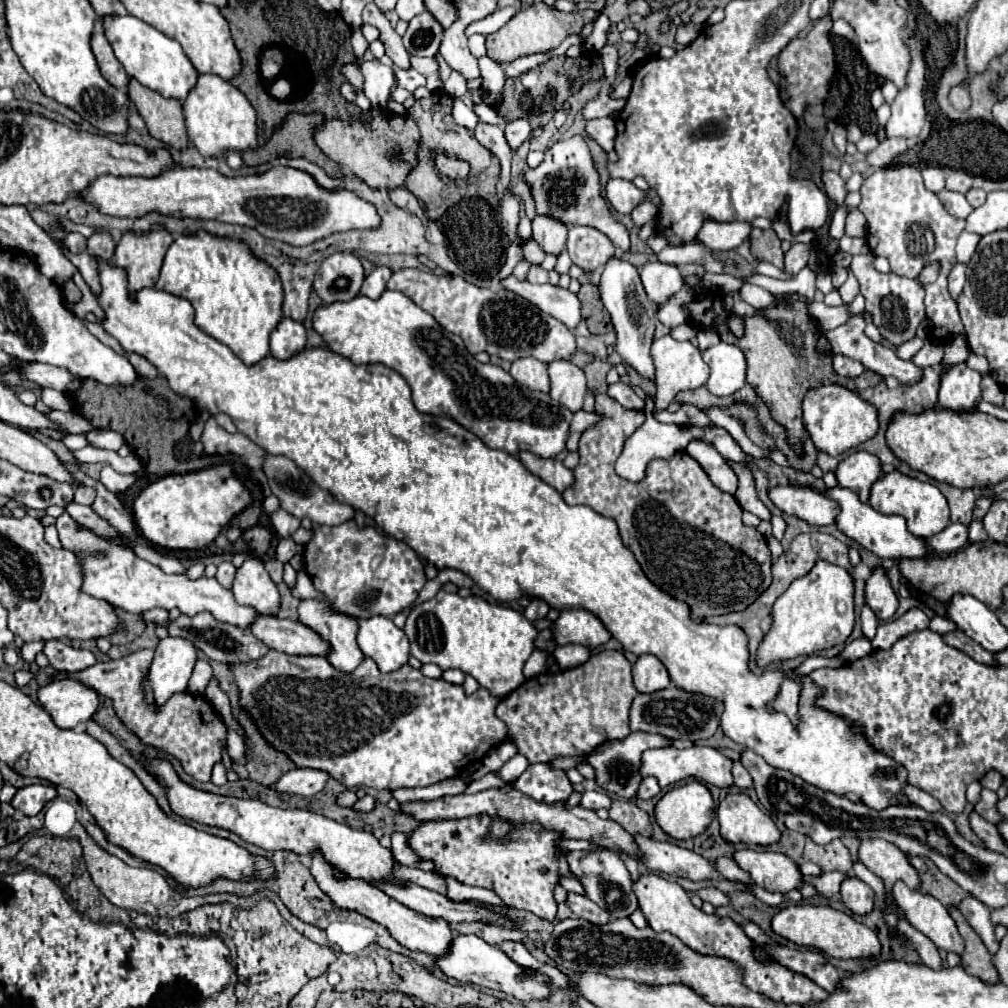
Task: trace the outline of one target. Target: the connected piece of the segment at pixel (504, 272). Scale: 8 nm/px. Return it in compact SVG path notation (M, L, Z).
M512 243L506 251L506 261L499 270L500 279L505 279L510 275L514 267L523 259L522 247Z

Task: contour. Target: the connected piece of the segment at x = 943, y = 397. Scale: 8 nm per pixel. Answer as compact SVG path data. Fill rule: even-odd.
M966 363L942 367L938 405L952 411L972 411L980 401L980 379L982 375L968 369Z

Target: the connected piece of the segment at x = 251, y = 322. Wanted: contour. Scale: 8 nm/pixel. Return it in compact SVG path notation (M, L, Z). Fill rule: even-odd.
M198 231L198 235L178 235L166 251L156 287L188 299L196 311L196 325L228 345L246 365L254 365L270 353L268 337L282 319L282 281L278 279L278 271L274 271L270 263L262 263L242 239L218 239L218 235L206 235L206 231Z

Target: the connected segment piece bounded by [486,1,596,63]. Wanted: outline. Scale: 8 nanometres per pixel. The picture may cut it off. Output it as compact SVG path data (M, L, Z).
M542 1L532 3L524 9L520 9L504 27L500 27L496 33L486 37L486 49L488 49L488 57L492 57L494 61L512 61L520 55L530 55L530 53L538 53L538 51L548 51L558 47L570 33L578 33L592 17L596 15L596 11L586 9L586 11L576 11L576 13L564 13L558 11L556 7L550 7Z

